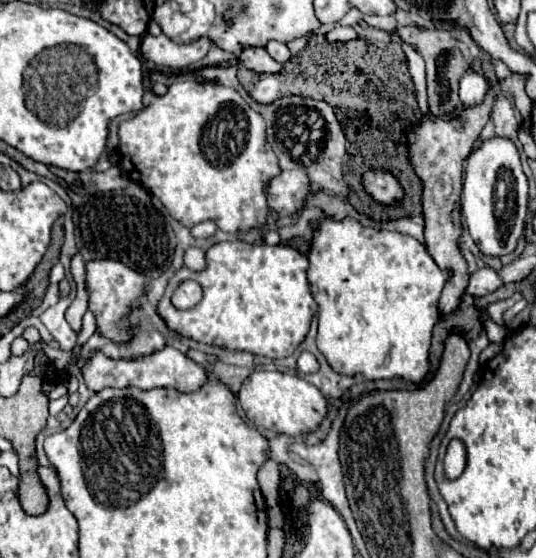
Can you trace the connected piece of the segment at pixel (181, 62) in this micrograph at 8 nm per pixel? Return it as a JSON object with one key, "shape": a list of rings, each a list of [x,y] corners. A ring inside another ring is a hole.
{"shape":[[[145,33],[141,41],[141,55],[153,61],[155,65],[169,67],[175,71],[187,71],[207,55],[209,47],[211,47],[211,41],[207,37],[201,37],[197,41],[183,45],[183,43],[171,41],[163,33],[159,37]]]}

